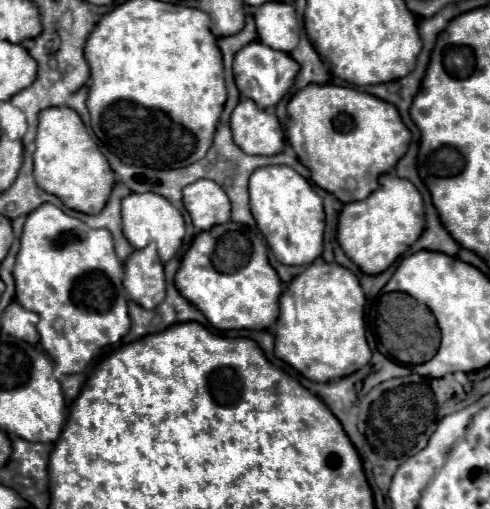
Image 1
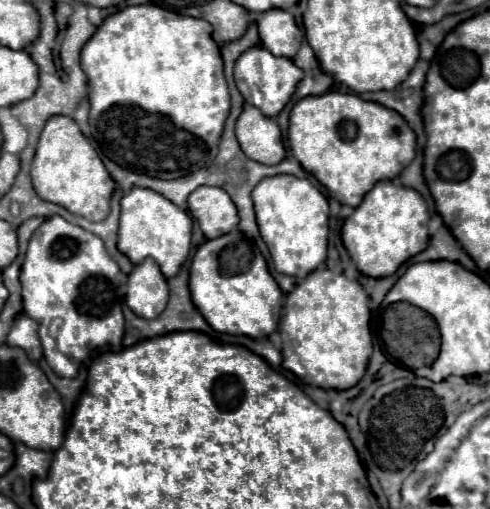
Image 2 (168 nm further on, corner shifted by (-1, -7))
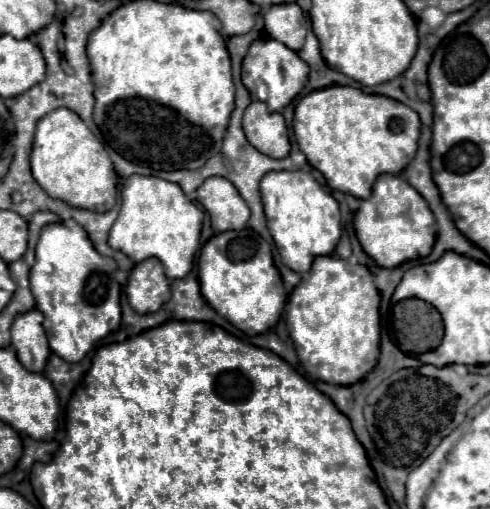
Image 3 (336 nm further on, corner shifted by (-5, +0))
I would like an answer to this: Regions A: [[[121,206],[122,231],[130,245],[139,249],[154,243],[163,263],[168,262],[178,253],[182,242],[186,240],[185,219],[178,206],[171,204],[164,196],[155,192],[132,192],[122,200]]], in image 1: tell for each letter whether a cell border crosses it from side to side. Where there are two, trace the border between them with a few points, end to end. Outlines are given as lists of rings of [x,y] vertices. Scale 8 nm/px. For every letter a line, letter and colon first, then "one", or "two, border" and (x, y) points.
A: one

